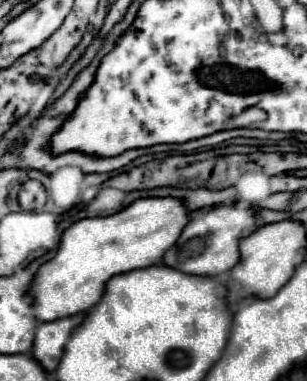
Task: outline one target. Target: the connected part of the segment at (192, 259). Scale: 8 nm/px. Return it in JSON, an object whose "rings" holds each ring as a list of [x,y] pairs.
{"rings":[[[215,205],[191,213],[191,221],[183,229],[179,241],[165,253],[163,265],[193,273],[221,277],[239,261],[239,243],[257,229],[257,215],[243,205]]]}

